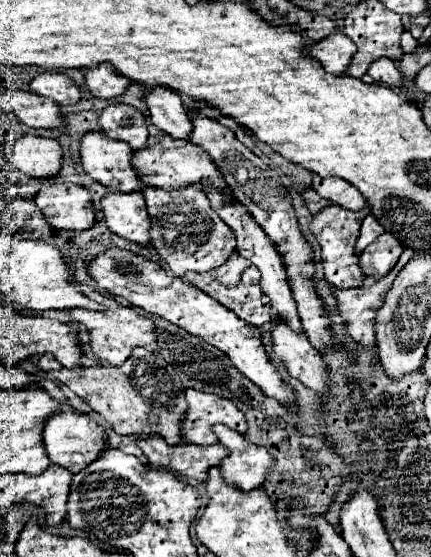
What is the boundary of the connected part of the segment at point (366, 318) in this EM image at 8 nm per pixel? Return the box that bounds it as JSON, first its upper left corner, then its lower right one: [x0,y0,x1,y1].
[331,249,413,355]

